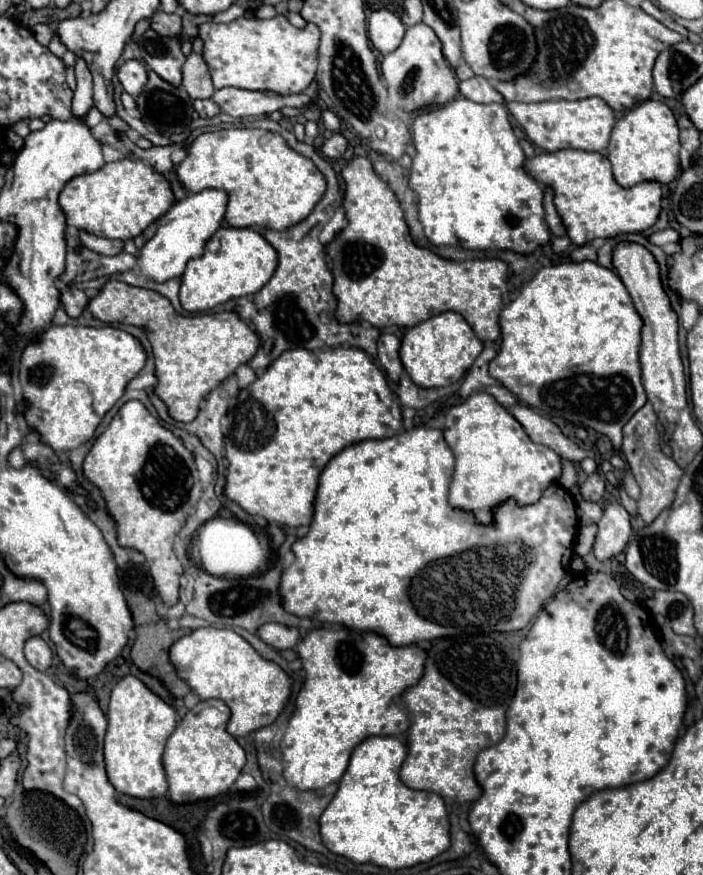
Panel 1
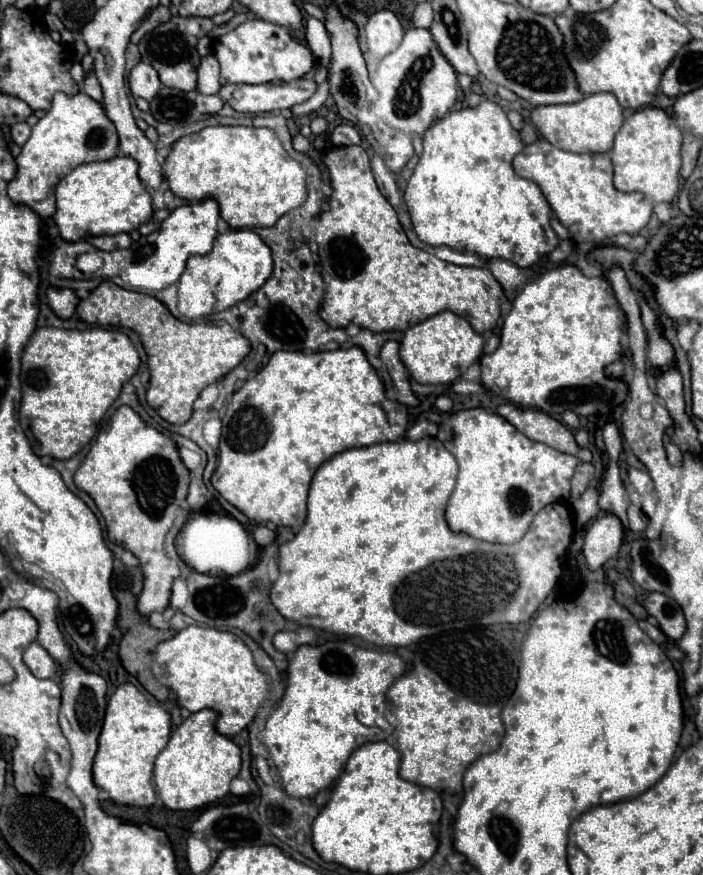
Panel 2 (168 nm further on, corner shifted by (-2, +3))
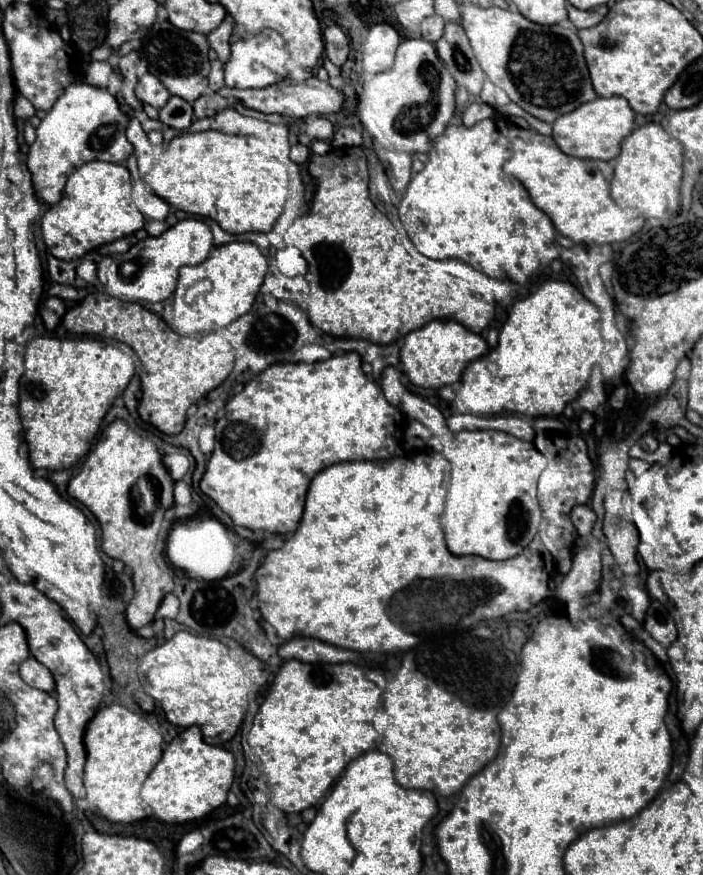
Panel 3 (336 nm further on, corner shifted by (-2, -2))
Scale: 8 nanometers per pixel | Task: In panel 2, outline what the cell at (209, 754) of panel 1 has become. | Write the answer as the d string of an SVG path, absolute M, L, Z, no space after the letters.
M201 710L191 714L177 726L155 760L153 786L157 796L169 810L203 809L223 798L229 792L231 780L241 770L241 750L227 736L215 730L217 714L213 710Z

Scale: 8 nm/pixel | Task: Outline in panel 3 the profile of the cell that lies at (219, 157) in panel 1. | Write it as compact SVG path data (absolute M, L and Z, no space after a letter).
M199 131L199 133L185 133L181 137L175 137L171 143L166 143L163 140L161 145L153 145L153 154L155 155L155 161L153 164L153 171L145 177L145 181L149 183L149 187L153 187L153 191L163 197L165 201L169 201L171 205L183 209L185 213L191 213L191 215L201 215L201 217L209 217L233 235L237 233L249 233L249 231L259 231L259 233L267 233L273 229L275 221L279 219L279 215L283 213L283 207L285 207L285 201L287 201L287 195L289 195L289 179L291 179L291 161L289 157L291 145L286 145L285 150L283 147L275 147L275 143L272 141L272 147L267 147L264 141L261 141L259 137L255 135L233 135L233 133L223 133L223 131Z

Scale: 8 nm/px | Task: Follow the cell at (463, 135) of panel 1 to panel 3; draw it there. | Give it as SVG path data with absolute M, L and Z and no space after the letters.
M483 119L471 127L449 125L439 137L433 139L429 161L411 177L399 205L401 221L419 253L431 259L457 257L473 265L477 271L493 277L507 277L518 284L528 281L539 272L539 267L545 267L559 258L559 247L553 243L555 227L551 217L535 207L527 187L521 181L505 177L503 165L509 157L511 143L501 135L493 119Z

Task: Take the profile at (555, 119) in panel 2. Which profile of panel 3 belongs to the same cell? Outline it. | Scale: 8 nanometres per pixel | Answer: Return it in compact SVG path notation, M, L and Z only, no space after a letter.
M595 97L579 109L559 115L553 123L553 141L569 157L579 159L613 159L619 153L623 137L633 129L633 111L623 97Z

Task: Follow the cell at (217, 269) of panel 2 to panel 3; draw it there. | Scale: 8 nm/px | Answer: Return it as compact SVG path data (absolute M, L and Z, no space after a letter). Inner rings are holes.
M231 241L213 247L211 255L199 265L183 265L179 269L179 283L173 299L173 329L181 335L205 333L215 327L223 327L247 313L259 293L259 287L267 275L267 257L259 251L255 243L247 241ZM209 279L211 289L205 293L195 291L195 283Z

